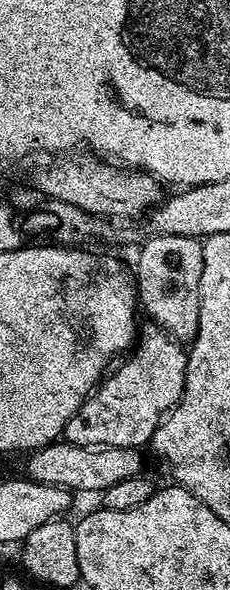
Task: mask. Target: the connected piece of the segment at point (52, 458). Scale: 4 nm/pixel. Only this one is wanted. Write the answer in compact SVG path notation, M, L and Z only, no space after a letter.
M57 439L51 445L31 450L28 457L27 480L38 483L50 483L69 491L93 493L99 495L106 487L114 487L122 479L141 476L144 461L140 458L140 449L123 449L122 447L97 447L87 449L81 445L72 445L69 441Z

